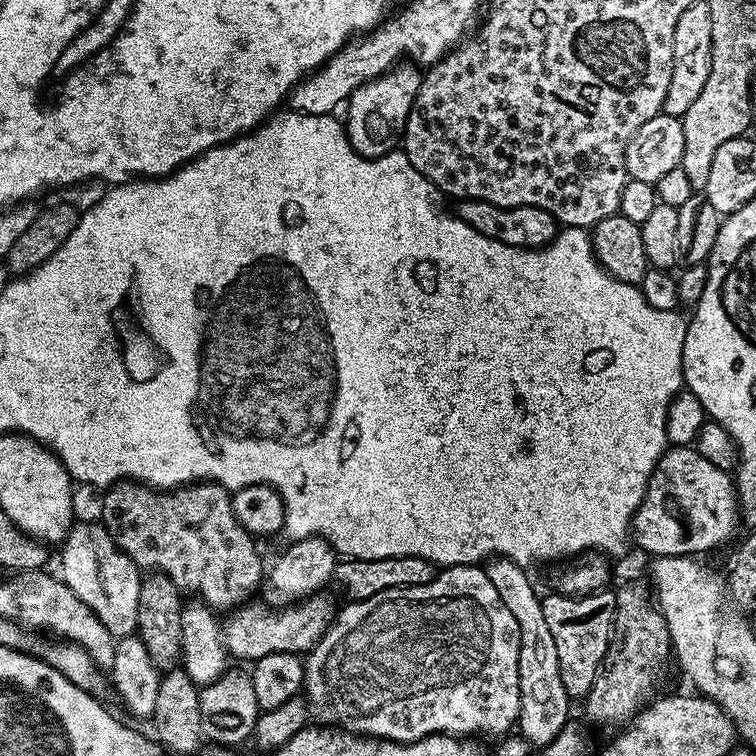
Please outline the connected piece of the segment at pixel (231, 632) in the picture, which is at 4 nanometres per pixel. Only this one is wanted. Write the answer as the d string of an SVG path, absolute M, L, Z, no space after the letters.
M315 594L293 602L277 610L264 602L252 604L245 602L238 608L231 609L222 620L224 647L229 657L247 662L255 662L266 658L271 652L307 653L309 648L324 637L324 632L332 625L334 607L332 600L325 594Z

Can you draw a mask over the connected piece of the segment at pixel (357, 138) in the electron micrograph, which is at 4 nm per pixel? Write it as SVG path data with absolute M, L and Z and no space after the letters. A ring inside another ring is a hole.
M400 62L381 76L367 80L365 84L352 91L352 95L346 101L346 131L354 151L363 156L374 157L384 156L397 147L406 126L406 118L414 106L421 79L421 69L415 63Z

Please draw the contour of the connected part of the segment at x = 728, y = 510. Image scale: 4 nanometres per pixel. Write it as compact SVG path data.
M669 447L664 453L664 457L658 462L658 466L654 470L654 474L648 483L648 489L644 495L644 501L638 506L636 516L632 519L631 535L634 537L634 544L641 548L644 552L649 552L649 557L657 556L690 556L693 554L701 554L700 552L708 552L711 548L716 548L719 544L724 544L736 532L736 524L738 525L738 505L736 502L736 486L733 477L727 472L718 470L718 466L706 462L706 458L702 458L702 454L696 452L695 447Z

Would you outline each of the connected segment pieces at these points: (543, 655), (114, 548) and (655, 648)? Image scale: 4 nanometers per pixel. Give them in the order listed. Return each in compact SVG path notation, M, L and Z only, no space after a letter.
M492 558L483 565L484 573L490 578L490 586L498 590L506 610L518 622L518 694L520 695L519 735L524 736L539 750L569 723L568 703L570 697L566 686L562 686L562 670L558 666L558 650L554 647L554 638L546 623L546 614L542 614L542 596L536 593L529 573L519 564L513 564L507 558Z
M73 523L60 550L59 579L70 586L70 590L74 590L74 594L90 608L113 638L133 635L138 622L138 594L142 572L114 542L103 523Z
M636 580L615 589L616 615L612 621L612 639L604 659L600 661L600 670L582 700L585 714L596 724L624 726L635 720L637 712L653 699L652 691L660 680L660 671L670 660L672 639L668 627L646 588L645 592Z

